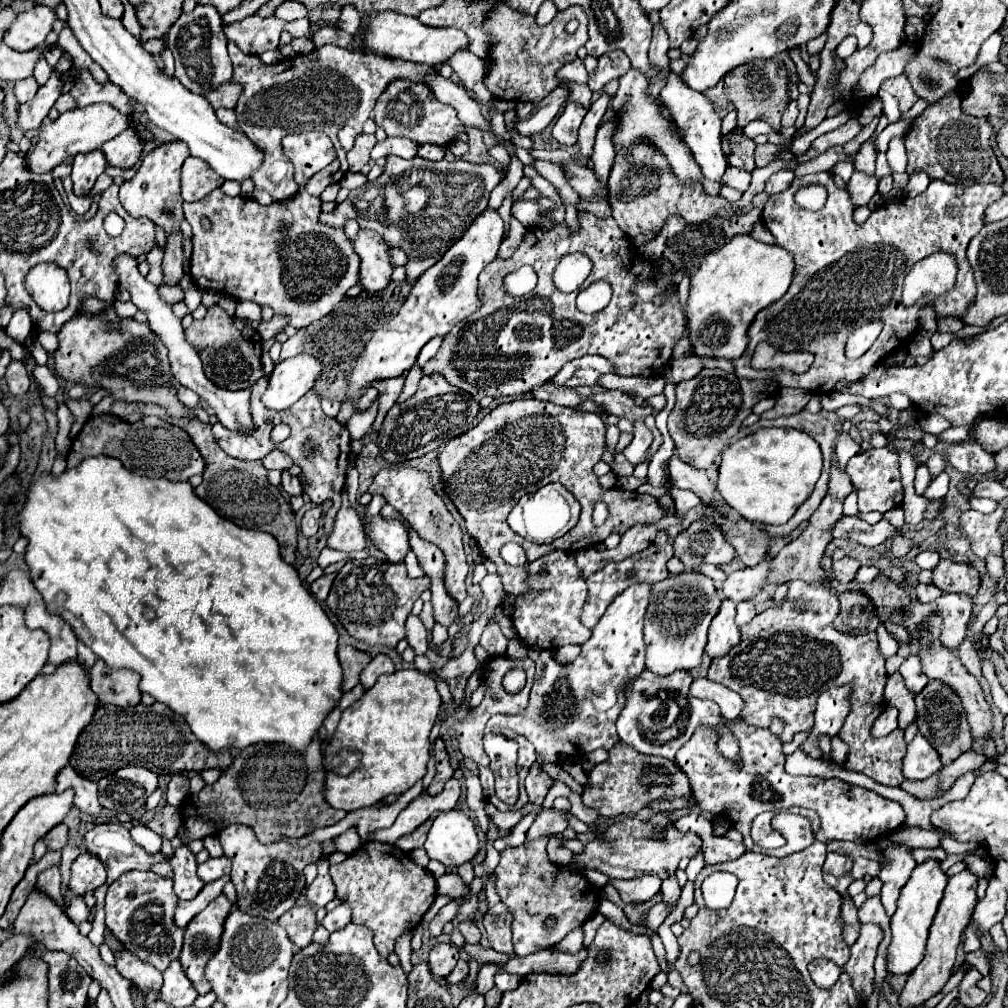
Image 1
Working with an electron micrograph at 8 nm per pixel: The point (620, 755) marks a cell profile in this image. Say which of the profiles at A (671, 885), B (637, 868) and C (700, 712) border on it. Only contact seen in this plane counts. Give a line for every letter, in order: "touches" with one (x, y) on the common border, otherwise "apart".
A: apart
B: touches (623, 814)
C: touches (645, 753)

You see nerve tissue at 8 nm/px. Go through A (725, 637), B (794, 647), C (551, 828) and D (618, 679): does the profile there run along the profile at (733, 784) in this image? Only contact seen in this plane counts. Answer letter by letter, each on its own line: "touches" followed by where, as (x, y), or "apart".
A: apart
B: touches (752, 724)
C: apart
D: apart

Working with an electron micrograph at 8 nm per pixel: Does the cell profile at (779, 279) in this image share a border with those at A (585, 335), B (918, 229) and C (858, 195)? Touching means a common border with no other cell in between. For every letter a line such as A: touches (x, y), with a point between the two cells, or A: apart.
A: touches (685, 321)
B: touches (773, 301)
C: apart

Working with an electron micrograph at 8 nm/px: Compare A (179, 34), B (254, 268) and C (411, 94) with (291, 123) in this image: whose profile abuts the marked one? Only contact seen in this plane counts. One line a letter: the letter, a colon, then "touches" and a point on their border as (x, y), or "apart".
A: touches (230, 60)
B: touches (317, 169)
C: touches (391, 83)

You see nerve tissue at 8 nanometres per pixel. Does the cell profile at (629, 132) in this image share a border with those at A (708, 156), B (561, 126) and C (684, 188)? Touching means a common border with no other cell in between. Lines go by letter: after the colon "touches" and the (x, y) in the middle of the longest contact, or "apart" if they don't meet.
A: touches (697, 163)
B: apart
C: touches (669, 165)

